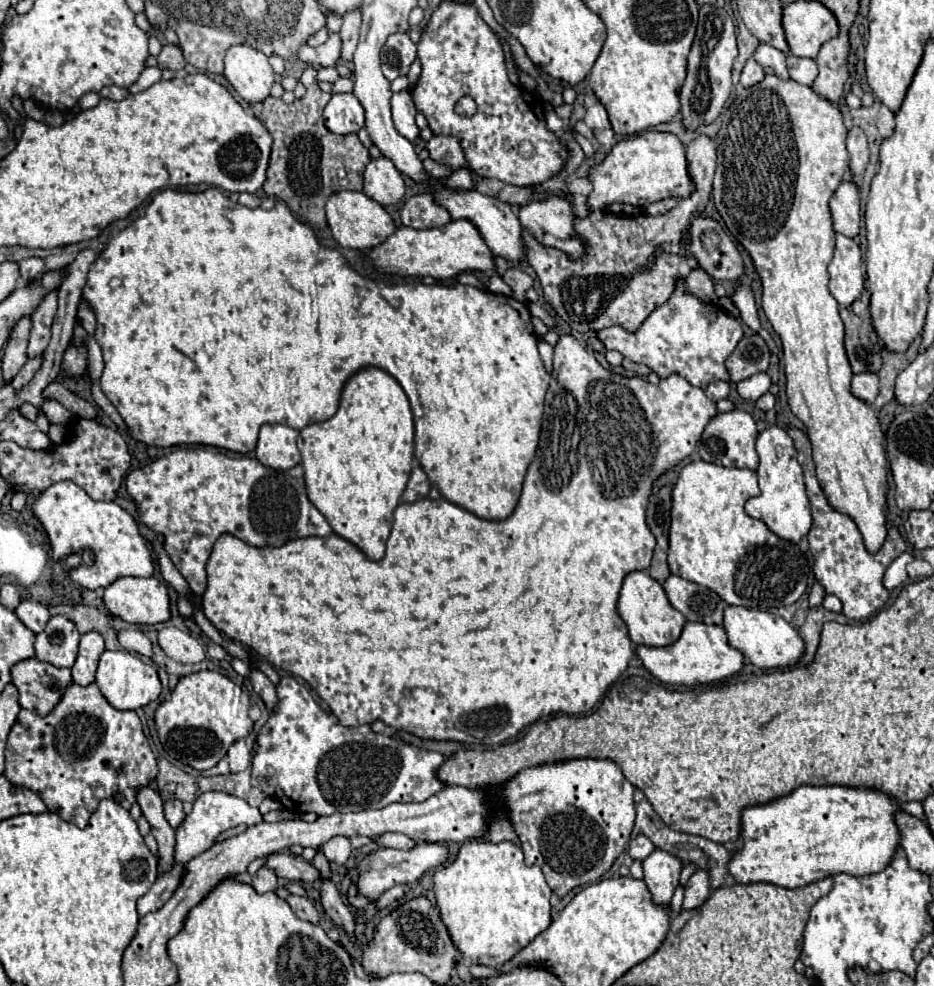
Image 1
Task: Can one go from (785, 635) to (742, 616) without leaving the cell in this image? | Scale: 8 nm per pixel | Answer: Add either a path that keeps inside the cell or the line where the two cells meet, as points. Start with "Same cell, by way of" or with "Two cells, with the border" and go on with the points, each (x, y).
Same cell, by way of (761, 635)

